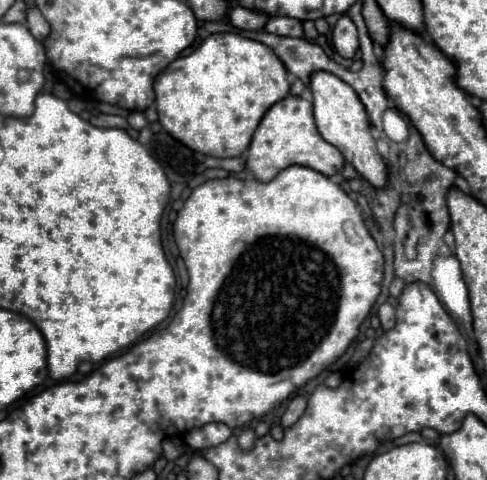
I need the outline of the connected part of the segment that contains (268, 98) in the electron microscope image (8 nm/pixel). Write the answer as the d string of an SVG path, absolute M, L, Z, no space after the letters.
M214 33L190 55L172 61L154 81L160 125L192 151L240 157L264 113L290 93L284 63L260 41L238 33Z

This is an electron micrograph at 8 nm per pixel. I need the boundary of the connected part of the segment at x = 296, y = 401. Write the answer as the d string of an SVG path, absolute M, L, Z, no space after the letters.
M296 395L296 397L290 399L290 403L286 407L286 413L282 415L282 429L288 429L298 421L298 417L306 409L306 403L308 403L308 395Z

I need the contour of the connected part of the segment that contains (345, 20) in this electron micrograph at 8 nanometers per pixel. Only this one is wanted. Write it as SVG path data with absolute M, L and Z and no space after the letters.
M342 15L338 19L338 23L334 25L332 41L334 41L336 51L344 59L352 59L356 55L356 51L358 51L358 33L356 33L356 25L352 23L352 19L348 15Z

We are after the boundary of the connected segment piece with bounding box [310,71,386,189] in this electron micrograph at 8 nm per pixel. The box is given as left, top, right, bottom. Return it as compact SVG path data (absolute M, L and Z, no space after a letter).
M318 71L312 75L310 89L312 89L312 97L314 97L314 119L316 119L316 127L318 127L320 135L328 143L338 147L340 153L344 155L344 159L372 187L382 189L386 185L386 163L376 149L376 141L370 133L370 121L368 121L366 109L358 97L358 93L348 83L344 83L342 79L338 79L332 73L326 73L326 71Z

